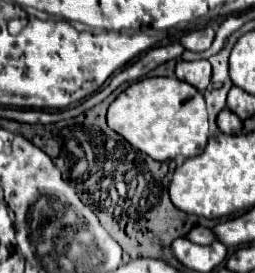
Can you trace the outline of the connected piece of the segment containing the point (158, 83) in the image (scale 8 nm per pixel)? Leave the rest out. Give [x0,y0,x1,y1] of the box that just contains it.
[107,77,215,161]

